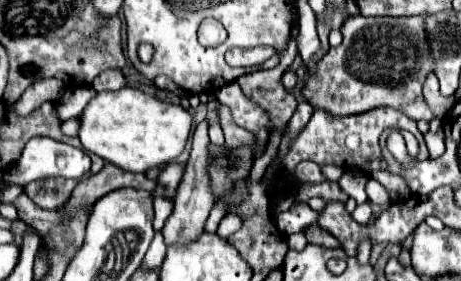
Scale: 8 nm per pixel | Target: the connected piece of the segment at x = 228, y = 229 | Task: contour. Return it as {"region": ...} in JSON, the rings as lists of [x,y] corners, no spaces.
{"region":[[[227,214],[227,216],[221,220],[221,224],[219,224],[219,228],[217,228],[217,234],[219,234],[219,238],[227,238],[229,234],[233,234],[233,232],[239,230],[239,228],[241,228],[241,218],[235,216],[235,214]]]}

